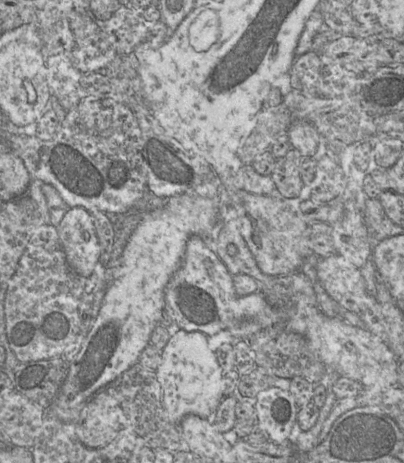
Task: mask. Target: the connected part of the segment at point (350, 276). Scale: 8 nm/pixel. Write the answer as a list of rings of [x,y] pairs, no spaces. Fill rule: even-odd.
[[[338,254],[320,258],[317,276],[326,293],[342,308],[359,314],[369,295],[360,270]]]

